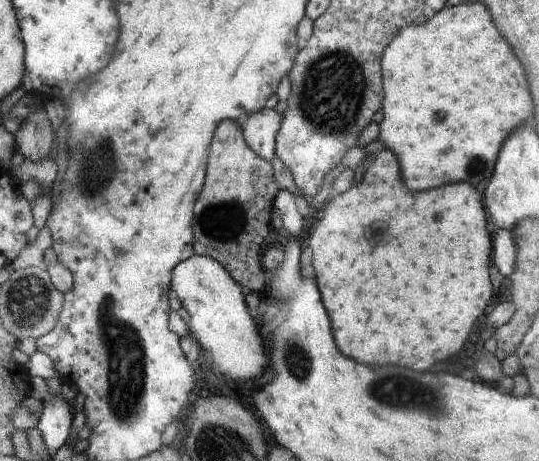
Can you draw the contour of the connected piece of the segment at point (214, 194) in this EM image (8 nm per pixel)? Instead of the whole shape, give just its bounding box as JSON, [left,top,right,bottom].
[195,119,280,296]

